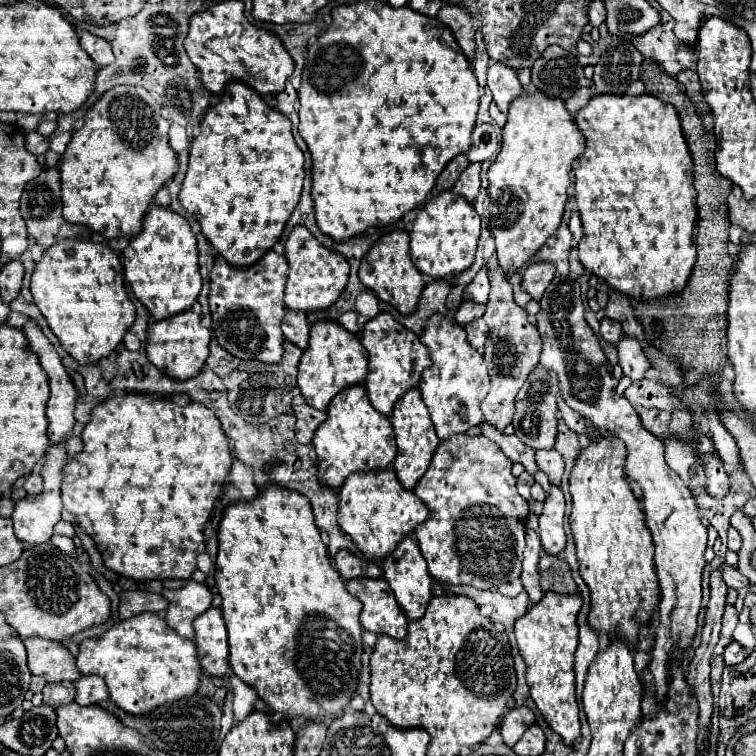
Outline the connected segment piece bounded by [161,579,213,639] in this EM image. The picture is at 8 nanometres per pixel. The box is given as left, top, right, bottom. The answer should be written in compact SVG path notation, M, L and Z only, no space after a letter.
M189 579L181 589L163 589L161 595L169 601L169 609L165 615L167 625L181 637L195 639L193 619L205 613L213 601L213 593L207 589L207 585Z

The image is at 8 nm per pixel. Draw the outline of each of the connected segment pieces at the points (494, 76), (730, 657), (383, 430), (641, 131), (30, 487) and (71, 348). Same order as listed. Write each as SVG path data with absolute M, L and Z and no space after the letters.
M493 63L493 67L487 73L487 83L493 93L493 101L497 103L501 113L507 113L509 103L515 97L523 95L523 87L517 79L517 73L513 69L505 67L503 63Z
M731 641L727 647L725 647L725 653L723 653L723 661L725 665L735 665L735 663L741 663L745 657L747 657L747 649L741 647L737 641Z
M351 385L333 397L325 423L315 431L313 447L317 453L319 481L329 489L339 489L355 471L387 469L397 457L391 421L369 403L363 385Z
M601 93L579 109L573 121L585 137L585 151L575 163L575 201L585 231L577 247L581 265L613 289L635 299L655 299L681 291L697 255L693 243L697 205L691 175L693 161L675 107L649 93L635 97Z
M31 473L27 479L25 479L25 491L29 493L29 495L37 495L37 493L41 493L43 491L43 479L41 479L41 475L39 473Z
M90 239L61 240L45 251L31 277L37 307L63 349L81 365L109 357L135 321L135 305L125 291L121 259L105 245Z

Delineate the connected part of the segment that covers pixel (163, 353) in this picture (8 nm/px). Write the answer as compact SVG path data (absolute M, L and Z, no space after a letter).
M183 311L169 319L157 321L149 325L147 337L149 337L147 339L147 357L163 375L177 379L177 381L185 381L185 379L195 377L205 367L205 359L209 355L211 333L209 329L201 325L201 317L197 313Z

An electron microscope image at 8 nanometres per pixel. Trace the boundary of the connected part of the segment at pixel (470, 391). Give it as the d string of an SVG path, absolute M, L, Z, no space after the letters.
M437 313L429 317L427 327L421 335L421 343L429 349L429 359L433 365L423 371L419 389L431 413L437 437L451 439L455 435L467 433L471 427L483 421L479 405L489 393L489 373L483 361L483 353L469 345L467 333L461 325L449 323L443 315Z

